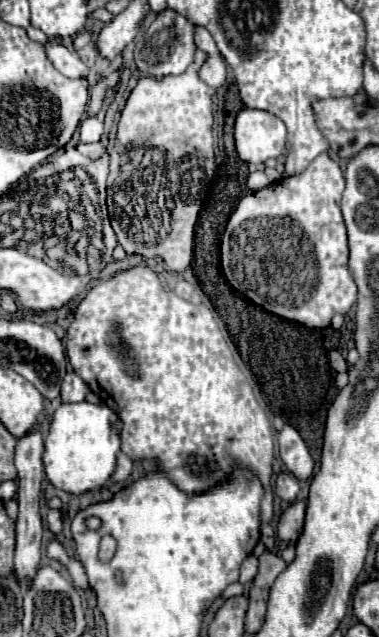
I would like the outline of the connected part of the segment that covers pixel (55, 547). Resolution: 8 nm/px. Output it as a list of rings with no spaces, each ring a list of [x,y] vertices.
[[[54,537],[52,541],[48,541],[48,545],[46,545],[46,555],[50,557],[50,559],[56,559],[56,561],[60,561],[62,565],[66,565],[68,561],[70,561],[70,557],[68,557],[68,551],[66,551],[66,547]]]

